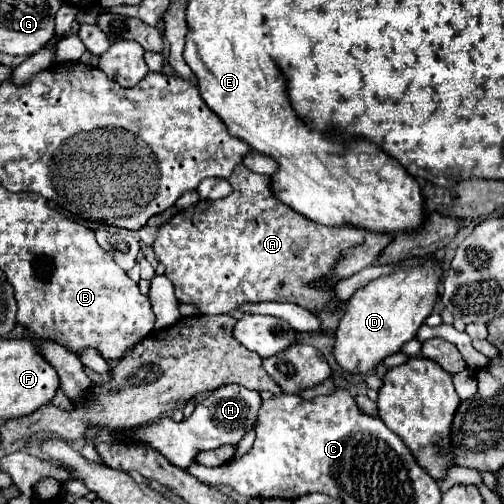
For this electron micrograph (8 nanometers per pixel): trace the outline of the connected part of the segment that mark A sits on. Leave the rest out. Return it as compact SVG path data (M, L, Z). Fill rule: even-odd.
M238 164L232 172L232 176L228 178L228 182L232 184L232 194L226 196L226 198L220 198L220 200L200 200L198 204L194 204L192 208L188 210L180 210L178 214L174 214L168 222L164 222L158 230L158 236L154 240L154 254L156 254L156 260L162 262L166 266L166 272L164 276L174 284L176 288L176 298L178 302L182 304L194 304L198 306L198 310L202 314L230 314L232 310L238 310L242 304L246 302L266 302L266 300L274 300L274 302L294 302L306 310L322 310L326 306L338 306L342 308L344 304L338 302L336 298L336 292L334 292L334 286L330 288L316 288L314 282L322 282L322 280L330 280L334 276L334 266L340 258L340 254L348 248L354 248L354 246L360 246L360 242L364 240L364 232L358 230L358 228L352 228L352 226L320 226L304 216L300 216L298 212L294 212L292 208L288 208L286 204L282 204L280 200L274 198L272 190L270 190L270 176L266 174L256 174L252 170L248 170L246 166Z

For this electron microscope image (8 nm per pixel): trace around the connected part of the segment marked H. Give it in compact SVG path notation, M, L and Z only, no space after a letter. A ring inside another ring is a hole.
M224 384L218 390L214 390L208 398L196 404L196 410L190 418L182 422L174 422L172 418L162 418L154 424L140 426L128 432L132 440L140 440L160 454L168 458L170 464L178 468L188 468L196 454L202 450L216 450L224 444L236 444L242 440L242 436L256 426L258 422L258 410L260 410L260 394L256 390L248 390L240 384Z

